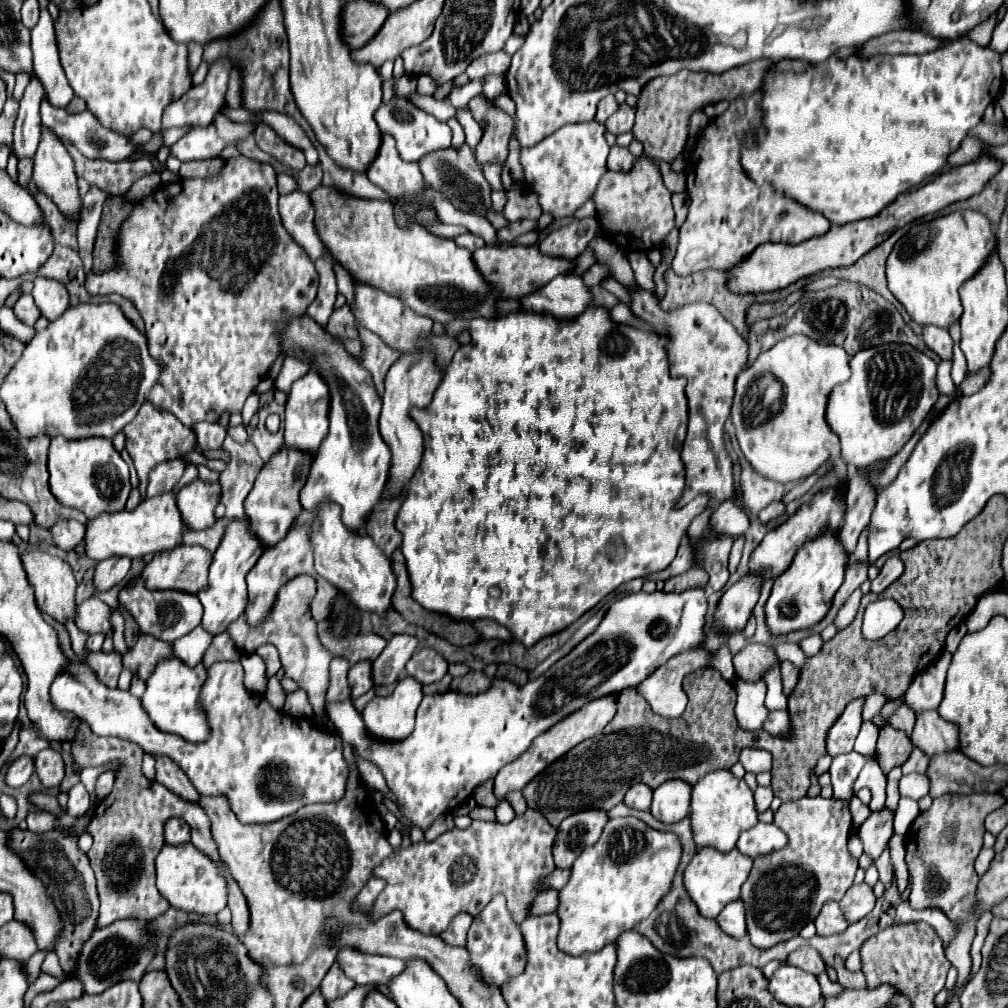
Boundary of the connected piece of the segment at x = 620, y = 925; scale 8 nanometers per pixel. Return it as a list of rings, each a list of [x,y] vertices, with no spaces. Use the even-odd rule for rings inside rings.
[[[613,818],[607,822],[601,838],[591,848],[585,848],[583,854],[571,866],[569,882],[559,890],[557,916],[561,922],[557,948],[571,956],[581,956],[585,952],[597,952],[603,946],[611,944],[621,932],[631,930],[635,922],[645,920],[655,904],[663,898],[663,892],[671,888],[675,868],[681,858],[679,838],[671,832],[657,832],[637,818]]]

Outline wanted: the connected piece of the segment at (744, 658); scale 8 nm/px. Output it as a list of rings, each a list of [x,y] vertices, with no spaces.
[[[747,644],[733,656],[735,674],[741,680],[757,682],[761,680],[761,674],[773,664],[777,664],[777,656],[769,646],[763,644]]]

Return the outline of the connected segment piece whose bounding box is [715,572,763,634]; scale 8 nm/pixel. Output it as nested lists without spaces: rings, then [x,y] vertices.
[[[749,572],[731,588],[727,588],[727,592],[723,594],[715,610],[715,618],[723,630],[733,634],[747,624],[751,610],[759,600],[761,584],[763,584],[763,578]]]

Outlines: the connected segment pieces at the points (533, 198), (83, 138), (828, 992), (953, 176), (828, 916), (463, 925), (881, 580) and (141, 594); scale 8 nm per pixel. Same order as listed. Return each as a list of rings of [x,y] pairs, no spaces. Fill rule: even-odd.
[[[509,190],[507,192],[507,204],[503,210],[503,216],[507,216],[509,222],[517,222],[517,220],[539,220],[539,216],[543,214],[539,202],[537,202],[537,194],[535,192],[521,192],[521,190]]]
[[[43,100],[43,104],[41,104],[41,118],[43,118],[43,126],[47,130],[51,130],[53,134],[57,134],[63,140],[69,140],[87,158],[103,158],[103,160],[115,162],[115,160],[125,160],[137,148],[137,144],[131,140],[131,136],[117,134],[117,132],[111,132],[109,128],[103,128],[89,110],[81,112],[81,114],[69,114],[63,108],[55,108],[55,106],[47,104],[47,100]]]
[[[826,973],[819,974],[817,979],[824,997],[836,996],[843,991],[841,984],[839,982],[831,982]]]
[[[983,150],[975,162],[947,168],[947,172],[941,172],[929,184],[899,196],[893,204],[883,208],[883,212],[879,212],[879,216],[875,216],[871,220],[859,220],[859,222],[851,222],[847,226],[831,226],[825,236],[805,240],[799,246],[765,244],[763,248],[757,248],[751,254],[751,260],[743,260],[743,264],[739,264],[739,268],[731,268],[729,286],[733,292],[739,292],[739,294],[775,292],[775,290],[781,290],[801,278],[823,272],[827,268],[851,266],[863,254],[867,254],[871,248],[875,248],[883,240],[887,240],[895,228],[903,228],[907,222],[913,222],[913,220],[923,218],[927,214],[937,214],[939,210],[947,208],[953,202],[961,202],[961,200],[967,200],[967,198],[979,194],[983,190],[983,186],[1001,170],[1001,166],[1003,164],[993,154]]]
[[[825,904],[823,912],[815,918],[817,936],[833,936],[847,930],[849,922],[845,920],[839,904]]]
[[[461,912],[461,914],[457,914],[453,920],[451,920],[451,924],[447,926],[447,930],[443,930],[441,934],[439,934],[439,938],[443,940],[443,942],[447,942],[447,944],[451,944],[451,946],[463,946],[463,940],[467,938],[467,928],[471,926],[471,914],[467,914],[467,912]]]
[[[895,554],[895,556],[891,556],[891,558],[885,562],[885,566],[883,566],[881,572],[879,572],[879,576],[871,582],[871,592],[881,594],[891,582],[895,582],[895,580],[901,576],[901,572],[903,572],[903,562],[901,562],[901,558]]]
[[[137,578],[121,588],[119,604],[133,616],[141,634],[155,636],[169,644],[187,636],[193,628],[197,628],[201,624],[201,616],[203,616],[203,606],[199,604],[197,596],[187,596],[185,592],[171,592],[171,590],[151,592],[145,588],[143,578]]]

